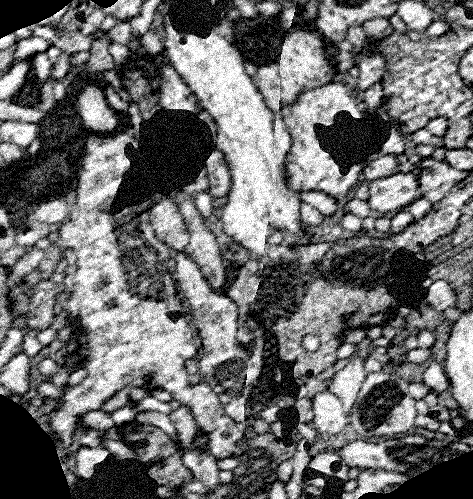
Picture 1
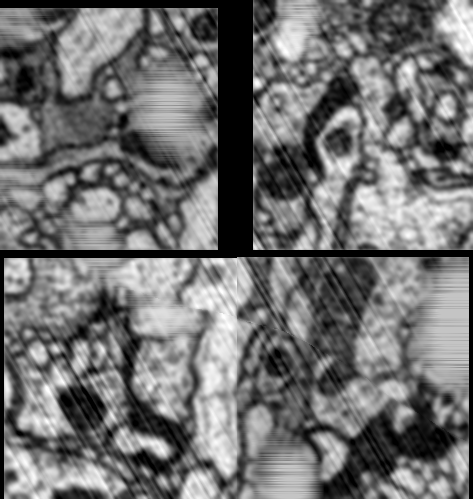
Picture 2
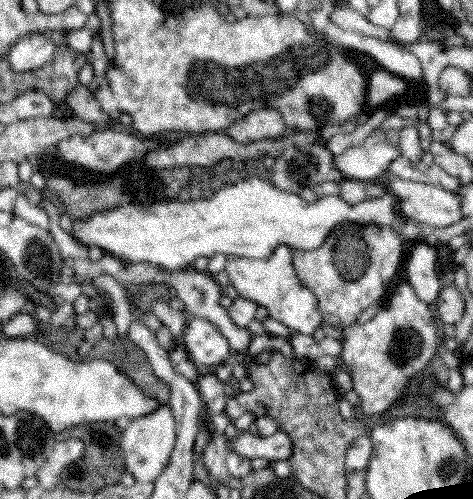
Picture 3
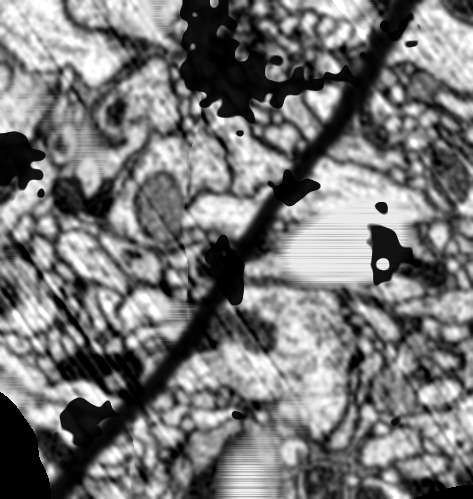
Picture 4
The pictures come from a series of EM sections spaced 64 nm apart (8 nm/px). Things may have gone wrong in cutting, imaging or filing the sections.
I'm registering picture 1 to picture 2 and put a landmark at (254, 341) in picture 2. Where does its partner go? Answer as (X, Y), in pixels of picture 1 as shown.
(223, 175)

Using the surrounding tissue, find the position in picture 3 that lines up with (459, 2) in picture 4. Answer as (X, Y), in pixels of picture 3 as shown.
(35, 428)

